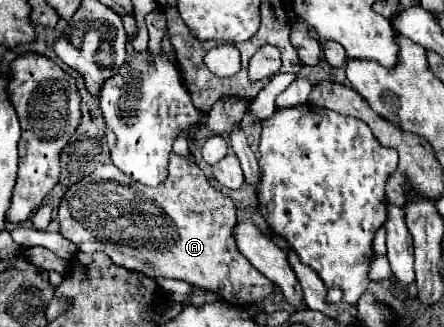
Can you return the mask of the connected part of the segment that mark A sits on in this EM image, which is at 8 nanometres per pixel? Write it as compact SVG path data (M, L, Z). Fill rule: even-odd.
M171 154L169 158L169 176L161 186L151 188L139 182L133 182L113 164L101 164L81 182L73 184L61 198L59 212L59 232L71 240L81 252L105 252L117 266L125 266L137 272L145 272L153 278L175 278L195 284L203 290L221 290L227 302L245 306L255 298L271 294L273 282L267 280L255 266L239 252L233 228L237 224L235 204L231 198L215 190L203 170L195 164L189 164L185 158Z

